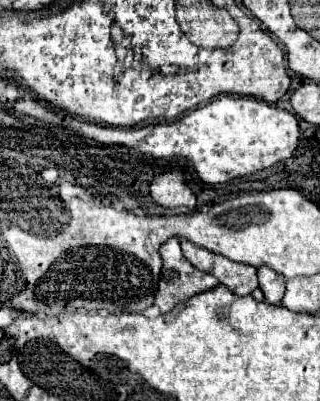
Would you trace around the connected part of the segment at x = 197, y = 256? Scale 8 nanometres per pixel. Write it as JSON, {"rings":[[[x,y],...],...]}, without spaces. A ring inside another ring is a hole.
{"rings":[[[185,239],[180,242],[183,255],[187,260],[191,260],[191,264],[197,270],[213,274],[215,278],[221,280],[221,284],[225,284],[231,292],[235,292],[239,296],[247,296],[257,288],[257,270],[255,270],[255,266],[243,264],[243,262],[233,262],[225,256],[219,256],[215,252],[209,252],[209,250],[190,241],[183,240]]]}

